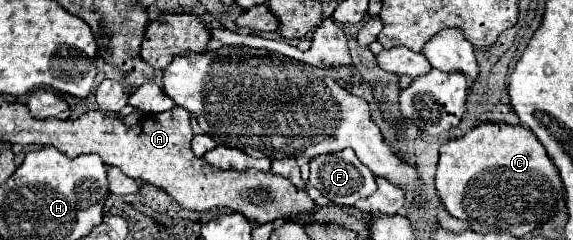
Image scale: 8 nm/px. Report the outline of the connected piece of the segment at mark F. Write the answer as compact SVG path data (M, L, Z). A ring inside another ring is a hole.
M344 149L330 155L320 155L310 161L310 179L308 183L316 187L324 197L336 205L354 205L360 199L366 199L376 191L376 179L372 171L356 157L352 149Z

